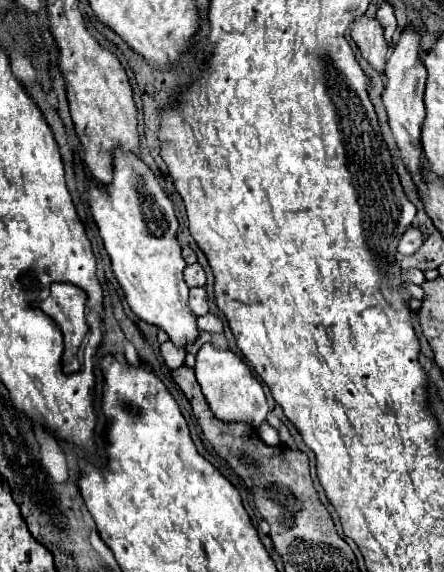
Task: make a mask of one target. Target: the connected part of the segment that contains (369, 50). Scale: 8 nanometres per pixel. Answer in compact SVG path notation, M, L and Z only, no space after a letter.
M356 18L354 26L352 26L352 40L356 42L360 54L364 60L368 60L368 64L384 74L384 64L390 52L390 44L384 38L384 28L380 26L380 22L376 18Z

